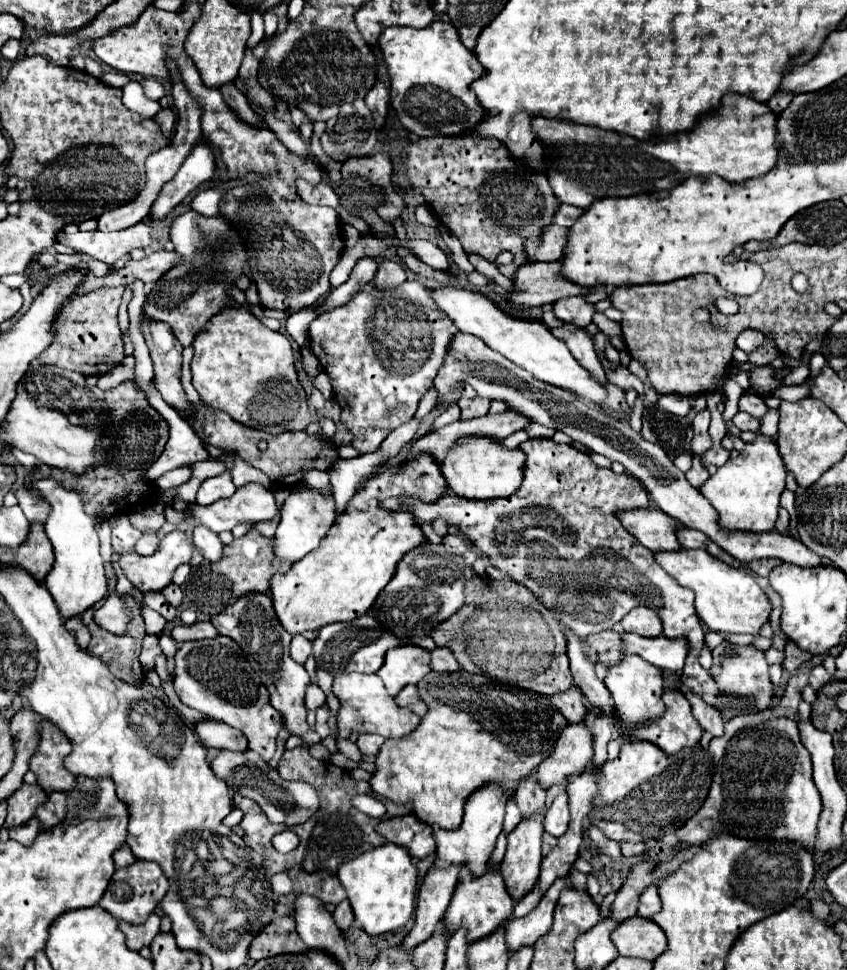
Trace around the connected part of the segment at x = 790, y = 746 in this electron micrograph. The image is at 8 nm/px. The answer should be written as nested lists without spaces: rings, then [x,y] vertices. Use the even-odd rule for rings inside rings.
[[[777,718],[739,730],[717,764],[709,796],[689,822],[677,832],[679,848],[701,844],[715,832],[741,838],[793,840],[809,850],[821,812],[821,796],[811,778],[811,758],[799,740],[797,722]]]

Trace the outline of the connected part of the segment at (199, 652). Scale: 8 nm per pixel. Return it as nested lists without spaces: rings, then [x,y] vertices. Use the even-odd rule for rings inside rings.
[[[227,636],[219,640],[185,642],[175,654],[175,690],[183,704],[241,730],[249,740],[249,750],[269,762],[275,754],[275,740],[283,728],[283,716],[269,702],[269,690],[257,680],[239,644]]]

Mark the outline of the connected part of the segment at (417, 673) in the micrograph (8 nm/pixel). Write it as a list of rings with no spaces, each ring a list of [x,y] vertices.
[[[399,646],[387,652],[385,664],[377,672],[377,676],[383,680],[387,692],[395,696],[403,686],[417,684],[431,670],[429,662],[429,650],[423,650],[419,646]]]

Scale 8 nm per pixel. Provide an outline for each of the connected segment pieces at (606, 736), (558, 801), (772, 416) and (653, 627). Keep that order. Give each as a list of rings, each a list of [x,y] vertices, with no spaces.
[[[591,712],[587,716],[587,722],[589,722],[587,728],[593,734],[593,750],[595,750],[591,764],[597,768],[597,766],[603,766],[607,762],[607,742],[613,736],[613,726],[609,724],[607,718],[595,718]]]
[[[561,792],[559,796],[555,796],[553,804],[547,808],[545,812],[545,832],[553,834],[555,838],[559,838],[569,824],[569,806],[567,806],[567,792]]]
[[[769,408],[769,412],[761,420],[761,430],[759,432],[769,434],[771,438],[775,438],[777,436],[777,424],[779,424],[779,410],[777,408],[775,410]]]
[[[647,606],[633,608],[621,620],[621,626],[623,626],[625,632],[635,632],[635,634],[647,636],[647,638],[655,638],[655,636],[663,634],[663,626],[659,622],[659,616],[655,614],[655,610],[647,608]]]

